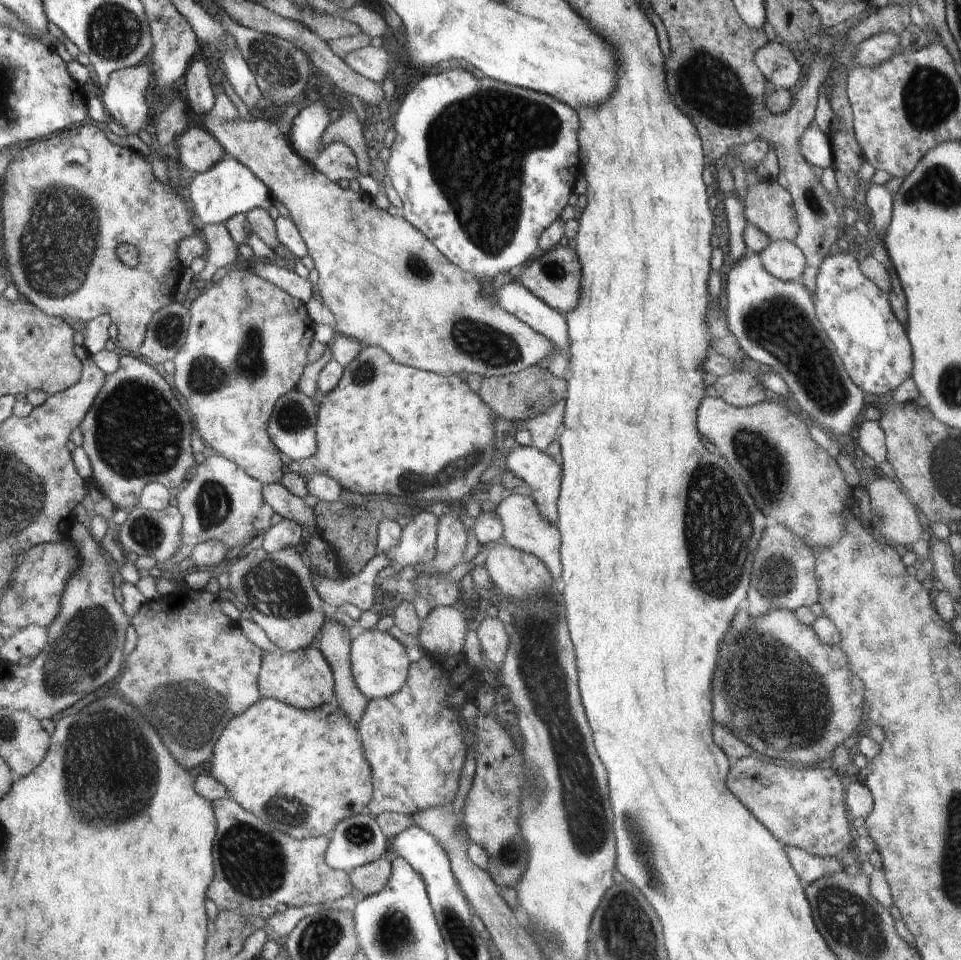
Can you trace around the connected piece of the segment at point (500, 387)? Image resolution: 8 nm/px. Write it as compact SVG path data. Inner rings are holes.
M533 365L518 373L498 377L483 377L478 395L492 409L496 418L504 420L529 421L531 418L544 414L557 401L564 398L567 382L562 377L553 376L546 368Z

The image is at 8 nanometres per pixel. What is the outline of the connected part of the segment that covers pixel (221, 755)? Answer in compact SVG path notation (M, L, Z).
M261 698L245 713L229 720L209 763L208 776L228 788L226 798L296 838L331 834L341 820L365 812L374 792L372 771L364 758L358 729L336 700L314 710L298 710L273 698Z

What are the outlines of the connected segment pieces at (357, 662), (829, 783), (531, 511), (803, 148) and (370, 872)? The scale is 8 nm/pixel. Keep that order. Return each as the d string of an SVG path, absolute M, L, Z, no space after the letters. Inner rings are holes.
M376 627L359 629L356 632L356 638L351 640L352 674L356 686L368 701L394 696L406 684L411 662L408 659L406 649L394 638L394 634L394 631L380 631Z
M746 756L730 768L728 788L783 845L801 848L820 858L840 858L852 850L851 817L845 804L844 786L834 770L821 765L798 770Z
M512 494L500 501L496 508L496 516L502 522L502 542L508 544L514 550L527 552L539 558L546 568L548 568L551 576L560 583L561 580L561 564L559 544L560 537L556 524L550 524L548 520L544 520L538 512L535 500L528 494Z
M810 125L800 136L799 150L804 161L820 171L823 167L833 168L831 143L826 134Z
M384 856L370 864L353 868L349 872L350 882L360 897L370 896L384 890L392 872L391 856Z

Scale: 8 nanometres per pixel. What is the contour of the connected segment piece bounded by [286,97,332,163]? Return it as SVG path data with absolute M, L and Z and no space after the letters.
M322 97L318 102L302 108L292 120L286 136L295 152L309 163L312 163L324 148L320 139L331 124L331 110L329 102Z

